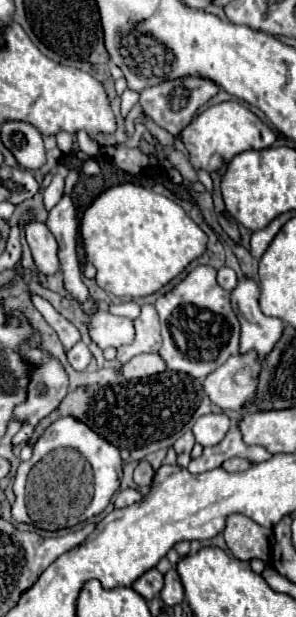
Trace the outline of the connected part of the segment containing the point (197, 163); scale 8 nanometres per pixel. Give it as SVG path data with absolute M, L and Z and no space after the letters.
M231 100L231 102L221 102L221 104L215 104L215 106L209 106L207 110L203 110L197 118L191 120L191 124L187 128L183 128L181 140L189 152L189 160L195 166L195 170L205 168L207 172L213 172L223 162L229 162L235 154L241 154L251 148L253 150L269 148L277 140L277 134L273 130L269 130L243 104Z

